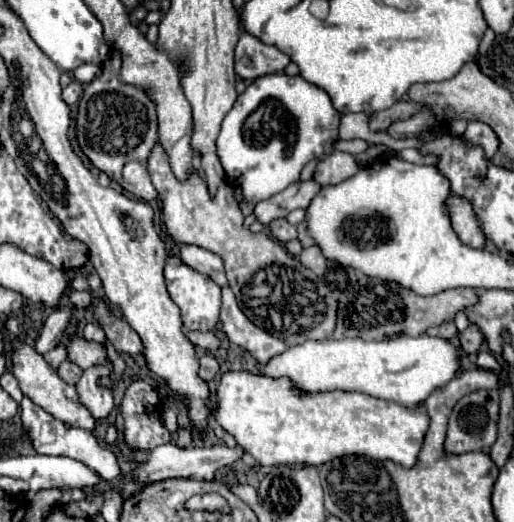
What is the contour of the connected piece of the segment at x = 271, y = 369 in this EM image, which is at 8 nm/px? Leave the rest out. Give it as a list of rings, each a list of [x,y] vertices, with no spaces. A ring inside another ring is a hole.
[[[400,335],[384,341],[362,339],[326,339],[306,341],[290,347],[282,355],[270,359],[262,373],[270,377],[290,377],[302,391],[358,391],[378,399],[414,407],[428,399],[436,389],[444,387],[456,377],[460,369],[458,349],[448,339],[430,335],[410,337]]]

